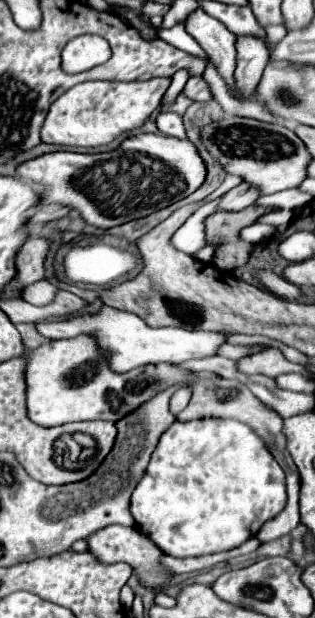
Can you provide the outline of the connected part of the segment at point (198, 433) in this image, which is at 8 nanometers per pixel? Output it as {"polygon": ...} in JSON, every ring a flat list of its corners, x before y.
{"polygon":[[232,418,176,420,160,438,152,452,148,470,132,492,132,514,136,528,156,546,176,558,196,557,238,548,256,536,264,522,286,506,284,470,278,466,262,438,250,426]]}

